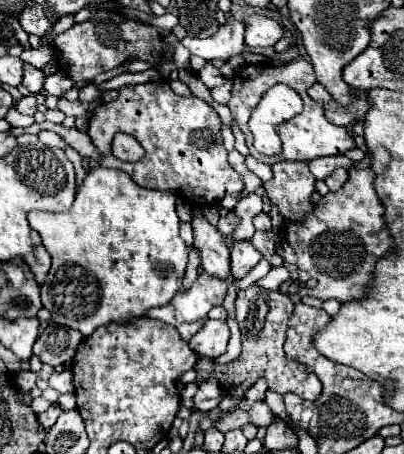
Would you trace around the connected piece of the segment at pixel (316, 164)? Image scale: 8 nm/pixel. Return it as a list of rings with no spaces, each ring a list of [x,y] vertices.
[[[324,156],[324,158],[316,158],[316,160],[308,162],[308,166],[310,166],[310,172],[314,174],[316,180],[324,180],[340,166],[348,170],[352,166],[352,160],[348,160],[346,156]]]

